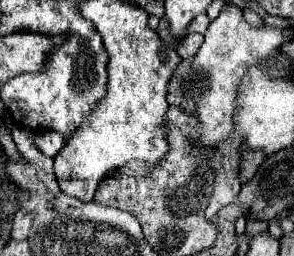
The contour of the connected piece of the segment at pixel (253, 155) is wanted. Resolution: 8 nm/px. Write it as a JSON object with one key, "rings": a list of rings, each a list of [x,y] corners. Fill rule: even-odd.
{"rings":[[[250,149],[242,151],[242,165],[240,165],[240,179],[242,179],[242,183],[250,181],[256,175],[258,167],[262,165],[262,161],[266,158],[267,156],[264,153],[258,153],[258,151],[250,151]]]}

